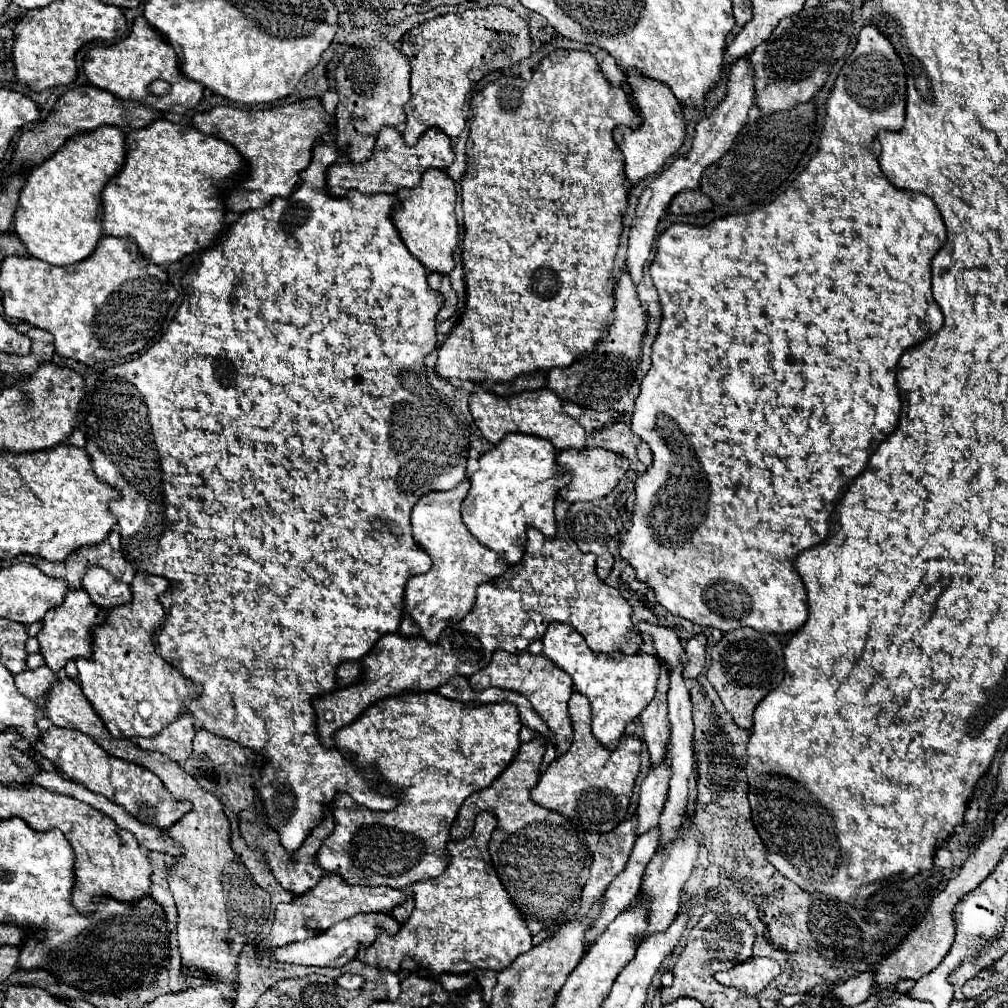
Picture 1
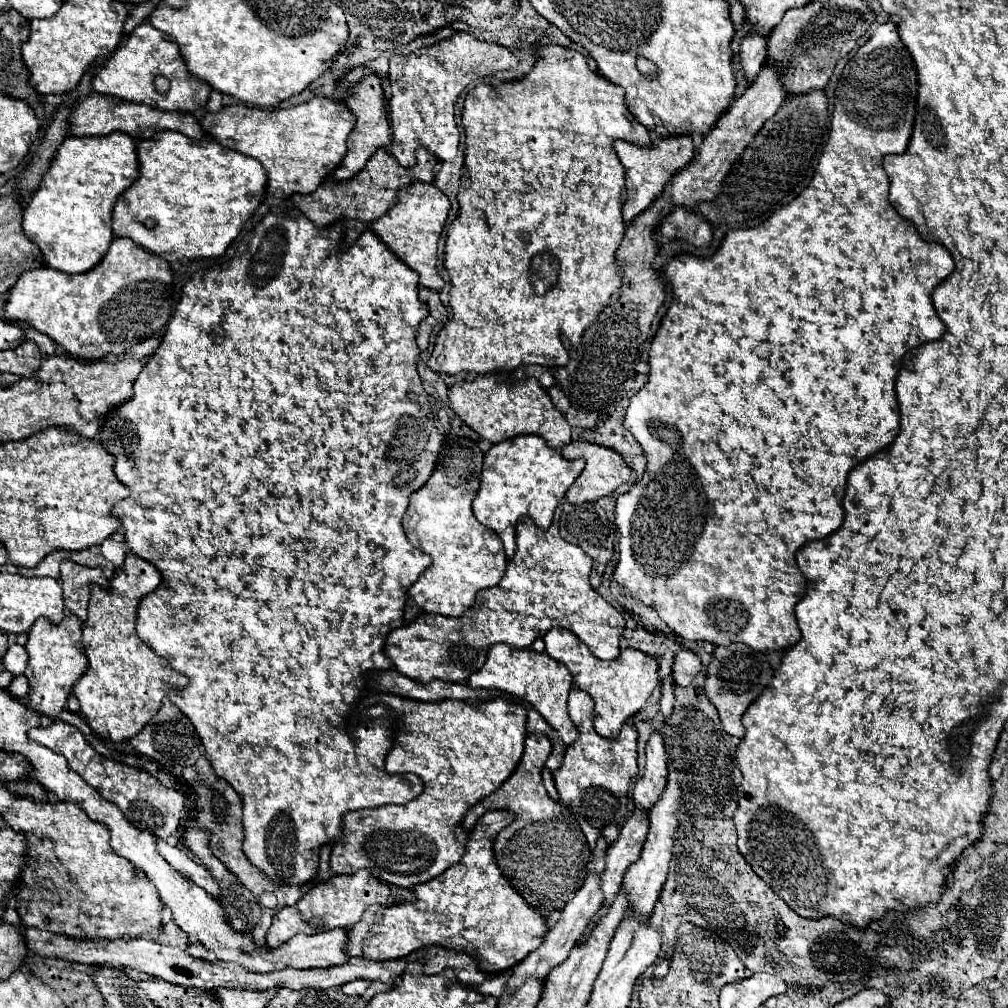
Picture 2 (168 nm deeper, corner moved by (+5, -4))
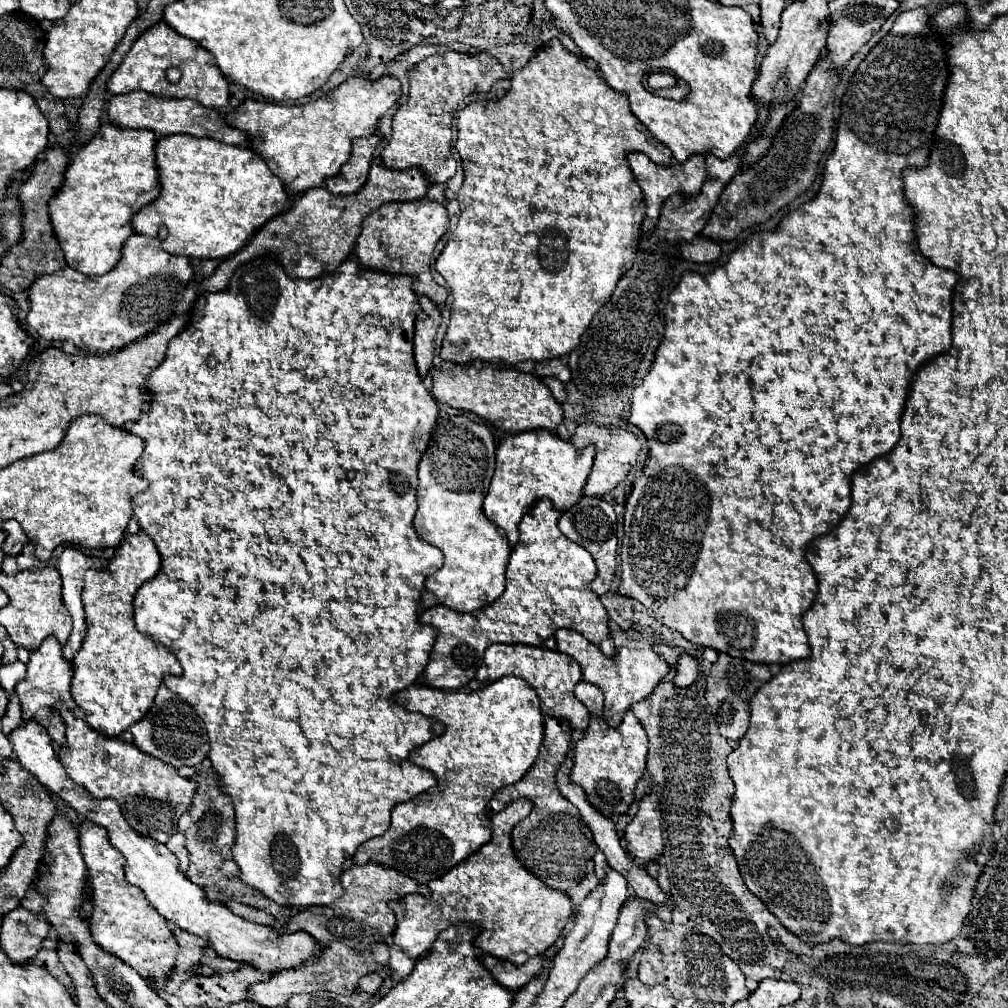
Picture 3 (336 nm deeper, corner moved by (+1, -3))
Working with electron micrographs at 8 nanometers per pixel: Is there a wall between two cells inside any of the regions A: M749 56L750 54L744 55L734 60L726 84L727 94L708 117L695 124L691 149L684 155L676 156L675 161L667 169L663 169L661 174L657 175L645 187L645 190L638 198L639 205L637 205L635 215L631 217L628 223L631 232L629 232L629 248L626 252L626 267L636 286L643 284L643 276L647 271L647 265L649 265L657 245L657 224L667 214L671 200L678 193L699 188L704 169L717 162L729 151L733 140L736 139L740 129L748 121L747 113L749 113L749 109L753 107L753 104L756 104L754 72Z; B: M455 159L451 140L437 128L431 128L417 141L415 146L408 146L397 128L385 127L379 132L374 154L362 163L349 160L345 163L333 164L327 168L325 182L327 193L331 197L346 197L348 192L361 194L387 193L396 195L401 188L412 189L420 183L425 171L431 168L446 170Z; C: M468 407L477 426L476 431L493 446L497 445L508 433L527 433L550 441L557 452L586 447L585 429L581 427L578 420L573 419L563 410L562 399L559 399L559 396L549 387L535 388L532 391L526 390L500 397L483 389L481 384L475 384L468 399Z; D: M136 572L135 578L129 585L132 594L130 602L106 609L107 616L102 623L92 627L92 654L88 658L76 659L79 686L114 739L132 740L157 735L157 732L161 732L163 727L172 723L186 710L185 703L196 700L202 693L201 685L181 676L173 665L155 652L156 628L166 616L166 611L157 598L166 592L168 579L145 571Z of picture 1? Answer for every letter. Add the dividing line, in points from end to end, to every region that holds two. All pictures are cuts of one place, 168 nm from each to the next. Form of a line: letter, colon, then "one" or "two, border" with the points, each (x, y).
A: one
B: one
C: one
D: one

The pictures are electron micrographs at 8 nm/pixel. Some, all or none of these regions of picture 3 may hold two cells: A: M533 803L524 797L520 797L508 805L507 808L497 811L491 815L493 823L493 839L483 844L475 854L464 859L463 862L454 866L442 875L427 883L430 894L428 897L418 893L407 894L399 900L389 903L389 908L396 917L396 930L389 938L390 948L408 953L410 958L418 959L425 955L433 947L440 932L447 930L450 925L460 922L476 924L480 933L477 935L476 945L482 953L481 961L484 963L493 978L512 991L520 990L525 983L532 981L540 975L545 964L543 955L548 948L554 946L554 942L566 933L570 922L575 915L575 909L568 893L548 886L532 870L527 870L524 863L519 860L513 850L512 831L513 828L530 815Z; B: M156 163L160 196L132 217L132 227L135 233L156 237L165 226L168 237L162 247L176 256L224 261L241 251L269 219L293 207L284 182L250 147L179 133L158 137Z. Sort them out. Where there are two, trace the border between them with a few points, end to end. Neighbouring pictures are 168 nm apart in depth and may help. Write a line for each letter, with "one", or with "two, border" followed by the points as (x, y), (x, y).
A: two, border (482, 954), (490, 954), (516, 964), (522, 963), (531, 956), (542, 955)
B: one

